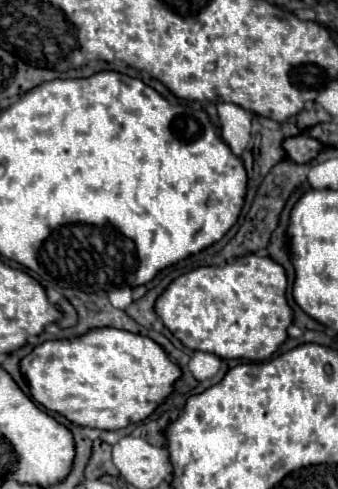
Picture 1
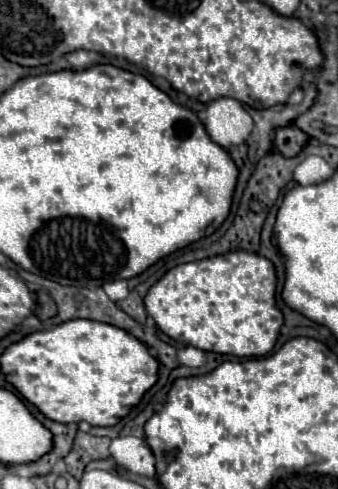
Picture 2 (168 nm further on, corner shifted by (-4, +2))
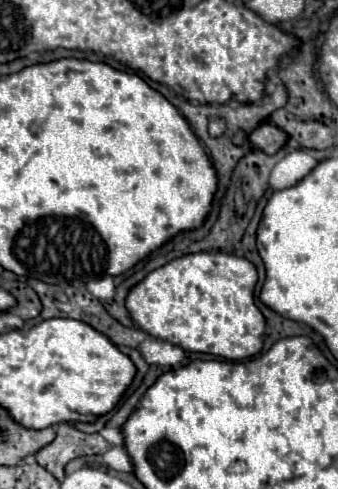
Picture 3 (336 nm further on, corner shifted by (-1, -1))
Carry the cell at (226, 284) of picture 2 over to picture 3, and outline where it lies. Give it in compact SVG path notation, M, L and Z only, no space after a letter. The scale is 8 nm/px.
M199 252L187 254L183 258L171 260L167 266L153 270L139 282L127 296L127 310L131 318L147 334L171 342L185 352L203 352L221 356L227 360L247 360L261 352L265 340L265 318L255 306L255 284L257 268L241 256L223 254L223 252Z

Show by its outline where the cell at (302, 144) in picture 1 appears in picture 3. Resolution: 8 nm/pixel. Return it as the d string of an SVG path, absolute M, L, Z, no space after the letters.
M263 122L255 132L251 132L249 140L255 148L263 150L265 154L277 154L287 144L289 136L281 128L277 128L275 124Z

